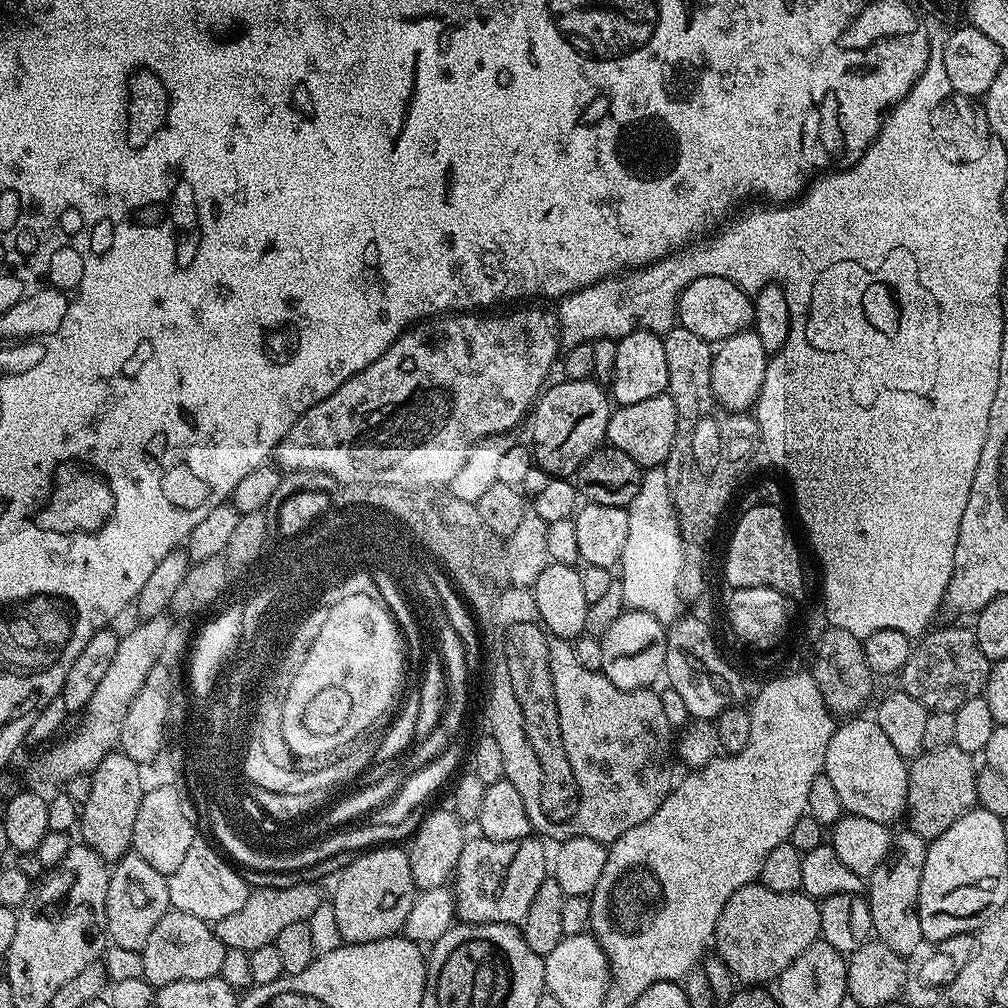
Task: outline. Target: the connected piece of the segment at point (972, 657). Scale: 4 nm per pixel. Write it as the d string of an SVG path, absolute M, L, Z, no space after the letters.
M940 628L929 631L913 647L906 666L899 672L899 687L910 698L918 698L929 712L954 712L962 702L981 695L988 686L990 661L976 641L975 631L968 628Z

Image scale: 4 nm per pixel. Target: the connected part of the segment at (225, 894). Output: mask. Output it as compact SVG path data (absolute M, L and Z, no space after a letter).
M197 842L190 846L190 850L186 854L186 859L178 866L178 870L174 870L174 874L168 877L168 902L177 912L194 914L194 918L202 918L209 922L215 922L222 918L227 918L230 914L236 913L237 910L246 903L250 885L245 877L241 875L241 873L237 871L212 844L211 846L203 844L203 842Z

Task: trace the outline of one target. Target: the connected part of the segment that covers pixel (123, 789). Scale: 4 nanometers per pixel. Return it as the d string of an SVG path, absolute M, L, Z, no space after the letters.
M119 750L106 754L90 773L90 798L78 812L79 839L106 862L115 862L129 855L134 834L134 818L145 790L139 784L141 769L128 755Z

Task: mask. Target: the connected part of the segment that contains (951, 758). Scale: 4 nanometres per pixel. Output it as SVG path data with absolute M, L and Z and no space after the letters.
M956 744L941 748L930 748L920 753L908 764L908 806L906 809L907 827L929 842L938 838L962 814L977 807L976 773L973 753L962 750Z

